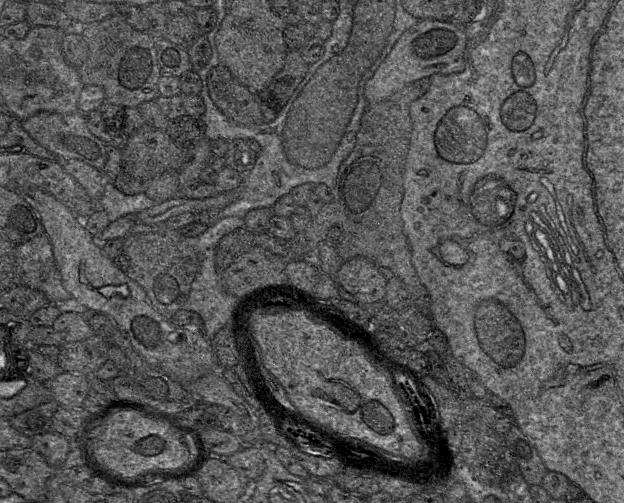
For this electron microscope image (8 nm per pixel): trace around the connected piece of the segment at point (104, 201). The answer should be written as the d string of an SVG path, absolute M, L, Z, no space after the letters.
M105 179L104 191L98 208L102 208L107 213L110 222L113 222L123 216L148 209L154 204L144 192L126 195L119 191L112 181Z

